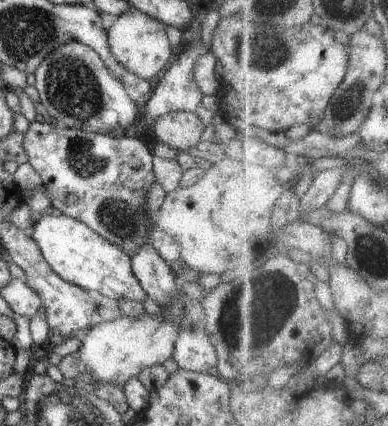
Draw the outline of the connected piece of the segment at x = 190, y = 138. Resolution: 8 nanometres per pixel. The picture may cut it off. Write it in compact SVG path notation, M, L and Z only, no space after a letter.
M172 111L153 122L152 136L177 151L187 151L208 135L194 111Z

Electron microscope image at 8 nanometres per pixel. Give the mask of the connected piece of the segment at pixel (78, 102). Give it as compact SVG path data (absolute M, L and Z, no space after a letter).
M69 40L57 46L49 55L46 55L34 73L34 86L39 94L40 103L46 112L56 120L59 126L82 129L88 126L94 133L109 132L112 136L123 136L123 131L136 118L136 103L128 96L121 80L106 68L100 55L92 48L78 40Z

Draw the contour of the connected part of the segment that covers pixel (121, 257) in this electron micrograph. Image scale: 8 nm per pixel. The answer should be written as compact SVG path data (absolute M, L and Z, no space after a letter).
M52 210L35 219L33 227L34 230L32 230L31 238L38 245L44 260L46 260L50 268L62 280L79 286L85 291L91 292L99 297L102 296L104 299L112 298L112 300L117 301L120 299L130 299L142 303L146 298L147 292L142 288L142 285L132 272L130 255L116 245L112 245L109 240L102 238L98 233L90 230L83 222Z

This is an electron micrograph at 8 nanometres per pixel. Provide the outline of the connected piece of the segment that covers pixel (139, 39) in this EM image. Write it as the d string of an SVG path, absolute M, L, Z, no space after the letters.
M130 8L113 18L107 30L107 39L113 57L125 68L141 79L152 80L166 66L172 56L172 45L166 35L166 25L138 9Z

